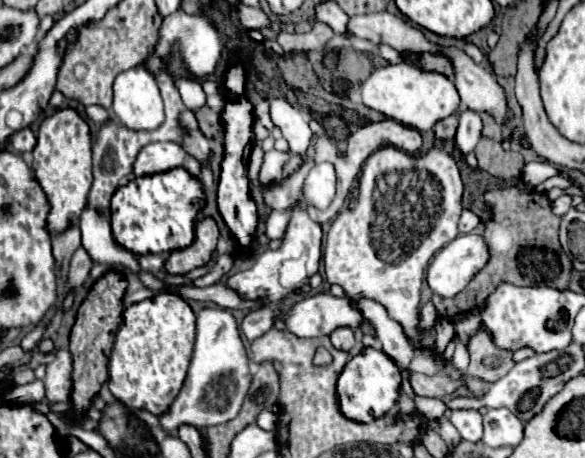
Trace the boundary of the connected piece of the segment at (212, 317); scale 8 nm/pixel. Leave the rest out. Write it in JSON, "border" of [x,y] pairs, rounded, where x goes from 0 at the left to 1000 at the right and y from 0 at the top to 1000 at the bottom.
{"border":[[[345,675],[335,697],[335,749],[318,832],[291,893],[274,906],[274,924],[291,945],[315,924],[335,937],[390,924],[407,906],[427,836],[427,788],[410,740],[403,697],[383,675]]]}

